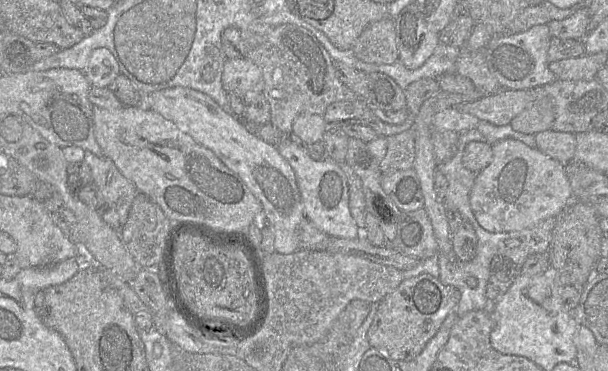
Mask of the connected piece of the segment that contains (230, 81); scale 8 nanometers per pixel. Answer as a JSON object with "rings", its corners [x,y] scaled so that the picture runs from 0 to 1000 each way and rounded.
{"rings":[[[406,156],[372,159],[365,197],[365,232],[373,251],[385,251],[396,267],[419,264],[431,253],[434,216],[428,183]]]}

